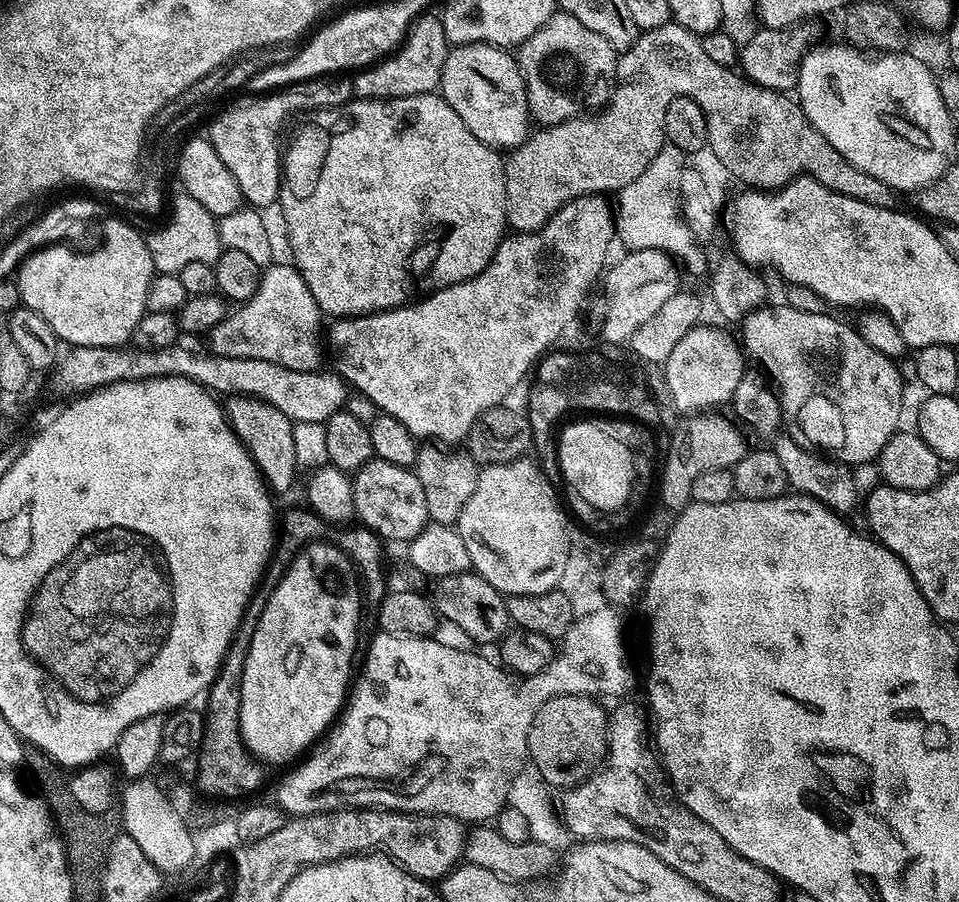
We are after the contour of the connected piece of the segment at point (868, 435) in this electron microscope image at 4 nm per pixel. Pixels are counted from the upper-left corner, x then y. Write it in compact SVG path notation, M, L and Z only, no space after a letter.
M776 304L773 308L768 308L768 306L758 307L744 317L738 329L740 329L738 339L743 347L745 357L749 361L757 360L755 363L763 369L767 379L774 385L774 392L779 397L783 416L782 424L787 435L798 443L807 445L817 453L849 466L868 464L871 460L873 463L879 457L882 446L886 446L886 442L898 430L899 424L896 423L900 420L900 403L904 400L904 384L900 381L899 370L896 369L898 367L897 361L890 359L886 354L878 354L878 350L874 350L874 346L862 342L862 338L856 333L856 329L851 323L843 324L842 321L835 320L834 317L827 316L824 312L807 312L804 308L791 308L788 304Z

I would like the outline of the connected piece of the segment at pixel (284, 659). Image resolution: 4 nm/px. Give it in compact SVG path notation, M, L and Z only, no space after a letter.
M309 542L305 544L297 556L292 557L292 565L284 571L284 577L280 579L278 586L269 591L268 601L262 610L262 618L258 618L258 626L254 630L254 638L250 642L246 666L242 670L242 682L240 683L240 733L244 739L245 748L257 760L268 766L271 766L271 764L288 763L288 765L291 765L297 758L303 757L331 729L334 721L339 717L346 703L346 697L350 692L350 681L354 676L352 659L356 656L356 631L360 628L362 577L352 557L344 551L339 543L324 543L328 542Z

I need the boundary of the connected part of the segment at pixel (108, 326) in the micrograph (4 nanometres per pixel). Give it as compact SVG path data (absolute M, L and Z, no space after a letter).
M108 220L104 224L104 241L93 252L75 252L67 243L53 244L30 253L14 273L20 303L50 322L50 330L72 348L119 348L136 335L136 327L148 311L148 291L156 272L150 258L145 233L124 220Z

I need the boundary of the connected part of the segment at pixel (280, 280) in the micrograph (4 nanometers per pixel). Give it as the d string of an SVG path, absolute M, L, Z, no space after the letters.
M295 263L291 264L275 264L265 267L263 269L262 275L260 277L260 285L258 286L258 294L254 294L254 298L243 301L242 305L239 305L238 311L236 309L229 313L229 316L226 319L223 319L222 322L214 328L214 330L206 334L206 341L208 340L207 347L209 351L215 356L222 357L238 357L238 358L254 358L255 360L278 362L280 366L286 367L290 370L306 370L307 372L317 371L321 367L322 360L322 350L324 351L324 336L323 336L323 326L320 326L320 320L322 321L322 313L318 302L314 302L314 294L310 294L310 286L306 286L306 282L302 278L300 269L296 267Z

